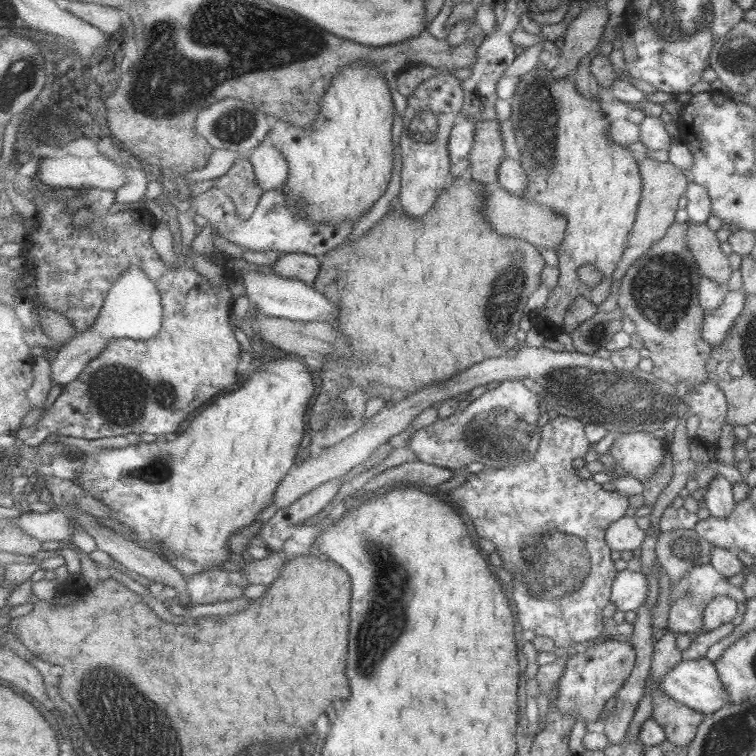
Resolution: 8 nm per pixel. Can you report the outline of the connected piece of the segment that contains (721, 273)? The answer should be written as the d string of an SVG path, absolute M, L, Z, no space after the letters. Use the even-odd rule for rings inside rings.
M687 220L686 246L699 268L700 274L713 282L726 286L731 274L729 260L721 252L715 233L705 223Z

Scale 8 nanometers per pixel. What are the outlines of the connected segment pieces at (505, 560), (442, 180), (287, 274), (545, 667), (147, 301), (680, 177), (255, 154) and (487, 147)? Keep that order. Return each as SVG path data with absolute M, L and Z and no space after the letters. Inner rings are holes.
M557 415L540 428L538 447L531 459L500 469L485 465L476 474L469 473L460 486L443 494L467 514L477 537L493 543L501 558L501 568L512 574L510 583L519 626L523 631L532 630L537 636L550 638L555 648L600 636L604 628L602 610L610 603L610 586L617 572L605 542L605 530L629 506L628 496L605 491L591 478L579 479L575 474L571 460L583 457L590 444L582 421Z
M442 68L439 76L430 76L421 81L406 97L400 131L400 189L399 206L411 218L421 218L439 199L440 193L452 181L449 174L448 136L451 127L463 116L460 114L463 91L460 80Z
M286 253L272 264L276 275L313 286L322 268L321 259L307 253Z
M569 655L557 656L554 662L538 665L534 679L538 684L538 697L535 698L537 707L535 719L537 720L537 729L539 731L543 729L546 721L545 717L548 713L548 692L551 692L554 684L559 680L566 664L566 659L569 657Z
M131 266L117 282L115 282L109 298L103 305L97 322L87 332L74 336L58 350L52 362L52 378L61 388L77 380L79 375L95 360L103 349L116 338L147 340L157 337L163 328L165 318L163 297L155 282L139 268Z
M645 156L644 159L639 159L636 163L641 179L640 199L632 229L628 234L628 243L623 250L621 259L613 270L613 275L611 275L612 283L620 282L621 278L625 276L627 266L635 263L635 260L638 260L647 252L647 248L651 248L651 243L659 240L665 234L667 227L673 222L675 210L678 209L677 200L684 194L688 183L682 170L670 162L657 161Z
M263 143L250 153L256 177L261 188L265 190L281 189L290 173L289 162L285 155L274 146Z
M495 118L474 122L473 142L466 159L470 177L475 182L495 184L496 168L505 157L499 130L499 121Z

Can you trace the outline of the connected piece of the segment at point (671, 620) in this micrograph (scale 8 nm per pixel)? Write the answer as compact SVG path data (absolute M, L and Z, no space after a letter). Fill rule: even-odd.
M708 562L699 563L697 566L691 566L688 571L683 572L677 582L670 584L668 594L668 617L666 628L675 633L701 633L702 629L702 612L704 606L715 596L727 595L737 602L745 603L747 598L744 597L743 591L729 584L720 572L717 572Z

